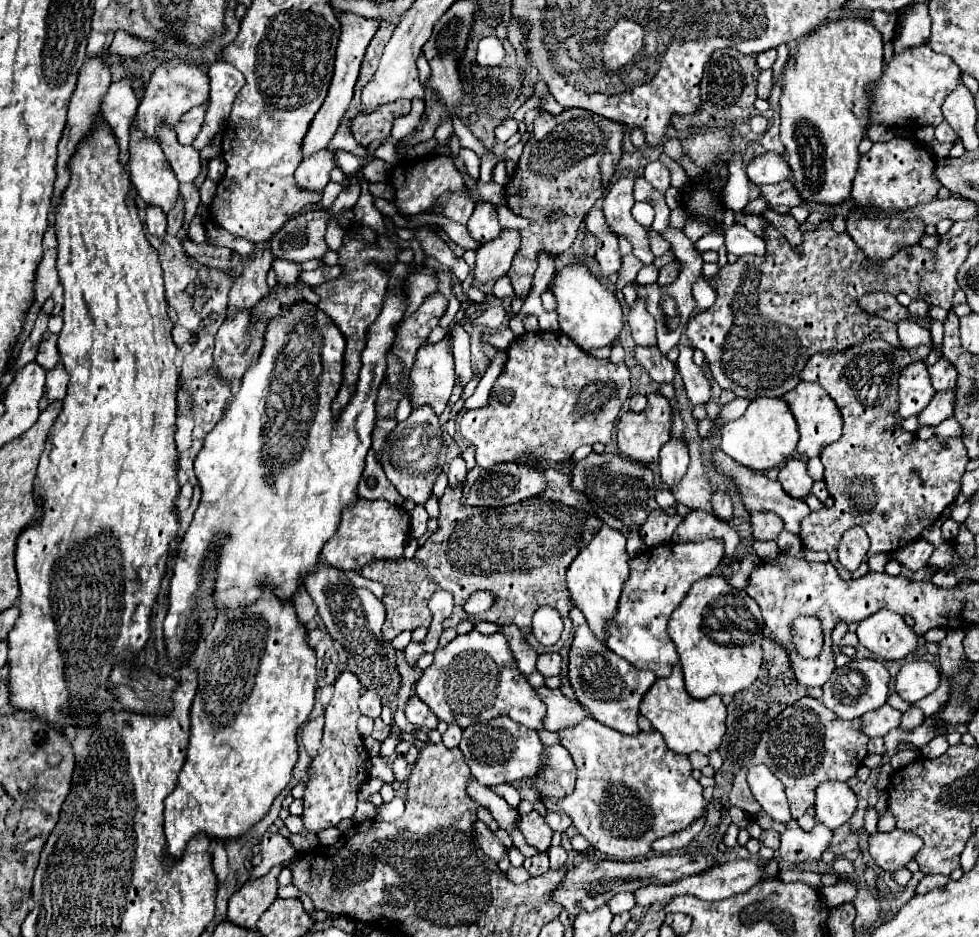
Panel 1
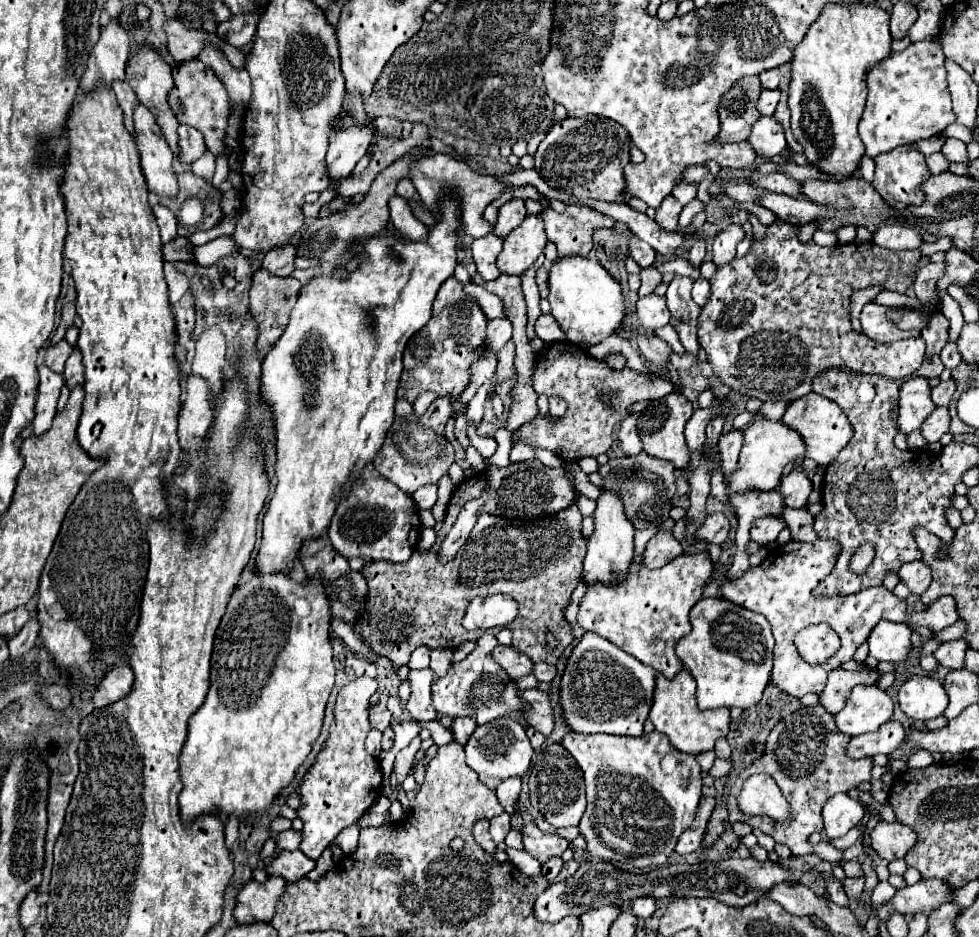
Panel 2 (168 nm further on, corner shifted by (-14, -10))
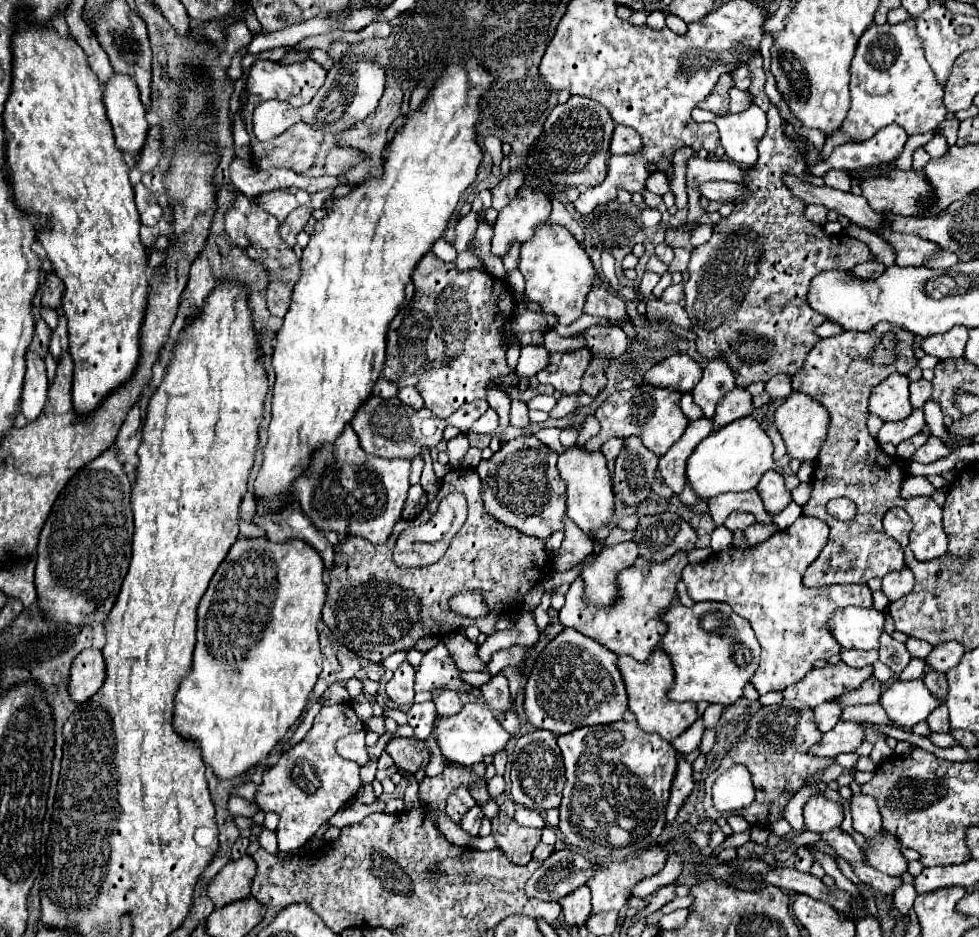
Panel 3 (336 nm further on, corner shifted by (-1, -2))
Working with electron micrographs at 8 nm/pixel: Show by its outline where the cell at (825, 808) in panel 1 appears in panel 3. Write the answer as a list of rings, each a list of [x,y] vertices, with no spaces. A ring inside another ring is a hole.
[[[812,796],[804,806],[804,824],[812,832],[828,832],[842,824],[844,808],[824,796]]]

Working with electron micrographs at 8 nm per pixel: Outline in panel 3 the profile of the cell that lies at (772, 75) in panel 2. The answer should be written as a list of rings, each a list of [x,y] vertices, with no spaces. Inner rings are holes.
[[[746,64],[738,66],[730,76],[732,76],[736,88],[740,88],[740,90],[748,90],[748,86],[750,86],[750,74],[748,74],[748,66],[746,66]]]

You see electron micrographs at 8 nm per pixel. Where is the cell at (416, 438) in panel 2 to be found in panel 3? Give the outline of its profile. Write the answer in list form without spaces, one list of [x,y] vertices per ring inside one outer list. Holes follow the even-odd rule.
[[[370,396],[354,414],[352,428],[360,438],[362,448],[368,454],[382,456],[382,458],[414,458],[420,454],[422,446],[436,448],[436,444],[442,440],[442,432],[446,428],[446,422],[438,416],[430,414],[428,408],[422,408],[420,412],[412,410],[410,406],[398,402],[398,398],[376,398]]]

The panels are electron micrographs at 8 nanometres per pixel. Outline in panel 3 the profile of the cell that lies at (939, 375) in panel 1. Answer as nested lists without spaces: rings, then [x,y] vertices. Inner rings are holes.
[[[918,380],[910,384],[910,404],[912,408],[920,408],[932,394],[932,384],[926,380]]]

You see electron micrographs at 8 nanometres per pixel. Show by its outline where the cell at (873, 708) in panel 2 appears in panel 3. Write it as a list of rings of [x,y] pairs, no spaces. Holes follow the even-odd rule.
[[[824,702],[814,708],[814,714],[816,714],[816,726],[824,734],[824,732],[832,730],[836,726],[836,722],[840,720],[842,706],[836,702]]]

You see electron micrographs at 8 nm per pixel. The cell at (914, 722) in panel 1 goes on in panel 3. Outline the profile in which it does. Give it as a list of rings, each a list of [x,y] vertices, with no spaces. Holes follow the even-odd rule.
[[[944,704],[938,706],[936,710],[932,710],[932,714],[926,718],[926,722],[928,722],[932,732],[944,732],[944,734],[950,732],[950,720],[948,720]]]

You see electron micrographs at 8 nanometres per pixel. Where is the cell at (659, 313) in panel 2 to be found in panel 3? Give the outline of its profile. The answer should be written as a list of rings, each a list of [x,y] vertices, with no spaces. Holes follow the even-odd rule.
[[[644,270],[644,272],[642,272],[642,278],[640,278],[640,286],[638,286],[640,294],[644,294],[644,296],[652,294],[654,286],[658,284],[658,280],[660,280],[660,274],[650,272],[650,270]]]

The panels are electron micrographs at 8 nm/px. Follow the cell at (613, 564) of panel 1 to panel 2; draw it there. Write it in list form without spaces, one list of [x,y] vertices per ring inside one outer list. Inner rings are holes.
[[[609,490],[601,492],[593,518],[595,518],[595,530],[593,530],[593,534],[587,540],[587,556],[583,560],[581,580],[585,582],[585,586],[603,584],[603,586],[617,588],[617,586],[625,584],[627,574],[629,574],[629,566],[633,564],[635,530],[633,530],[631,522],[625,516],[621,500]]]

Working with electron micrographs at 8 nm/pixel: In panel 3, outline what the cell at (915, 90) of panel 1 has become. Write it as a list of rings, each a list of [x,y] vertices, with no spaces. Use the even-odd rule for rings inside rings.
[[[906,20],[902,24],[872,24],[858,40],[856,54],[850,64],[850,110],[846,120],[842,122],[842,130],[850,134],[854,140],[868,140],[880,128],[888,124],[898,124],[906,130],[908,136],[922,134],[928,130],[936,130],[938,124],[946,118],[946,106],[942,106],[942,86],[938,84],[932,68],[928,66],[922,50],[922,40],[914,30],[914,20]],[[880,38],[886,38],[886,46],[880,46]],[[878,48],[878,50],[876,50]]]

